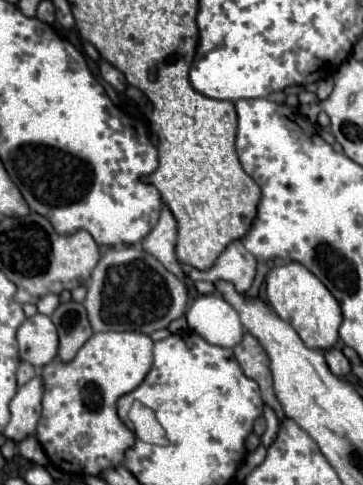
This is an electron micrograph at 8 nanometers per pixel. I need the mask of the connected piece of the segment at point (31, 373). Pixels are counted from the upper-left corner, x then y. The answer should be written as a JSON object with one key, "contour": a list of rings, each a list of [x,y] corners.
{"contour":[[[22,362],[18,368],[18,386],[24,386],[28,380],[32,380],[38,374],[38,370],[30,362]]]}

